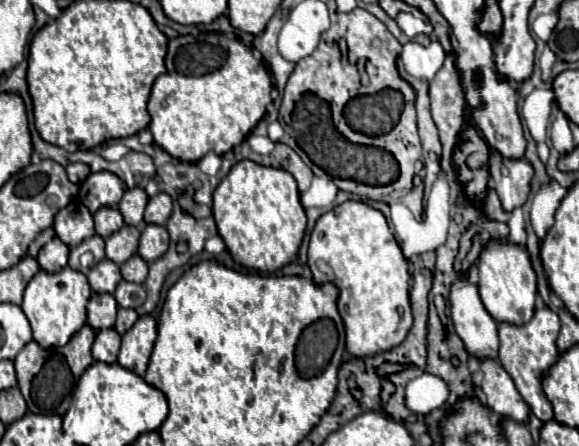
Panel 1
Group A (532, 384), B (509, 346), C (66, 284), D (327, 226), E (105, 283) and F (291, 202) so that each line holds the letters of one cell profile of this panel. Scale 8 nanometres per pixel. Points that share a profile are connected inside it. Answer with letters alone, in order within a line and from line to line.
A B
C
D
E
F

